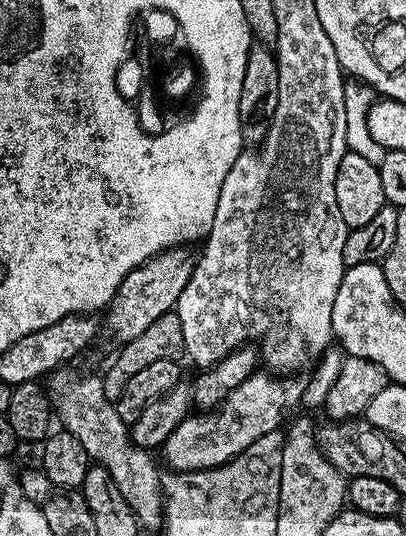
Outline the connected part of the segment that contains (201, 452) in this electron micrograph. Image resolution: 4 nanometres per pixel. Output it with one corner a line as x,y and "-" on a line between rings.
340,348
326,349
319,364
308,374
310,377
305,389
297,379
274,375
269,371
254,371
246,381
239,383
239,387
235,387
229,398
216,409
185,417
183,423
179,423
179,427
175,427
171,435
167,435
163,454
165,453
165,461
169,464
168,468
179,473
194,473
234,461
243,451
247,451
247,447
251,447
251,443
255,443
255,439
278,432
282,428
281,420
284,419
285,412
295,408
304,393
307,404
324,406
327,391
331,391
331,383
335,383
335,378
339,375
342,360
343,353

